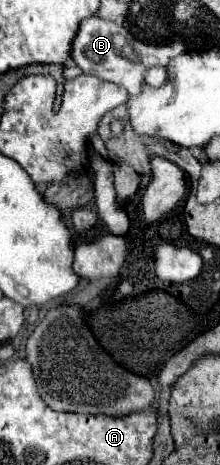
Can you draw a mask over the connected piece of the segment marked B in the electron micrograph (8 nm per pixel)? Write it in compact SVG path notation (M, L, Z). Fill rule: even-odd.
M88 17L82 21L80 31L72 45L72 59L74 63L90 75L98 75L104 81L116 83L124 87L130 95L138 95L144 87L144 73L150 67L156 65L168 65L174 57L184 53L182 43L170 43L170 45L146 45L138 41L130 31L118 23L100 19L100 17Z

